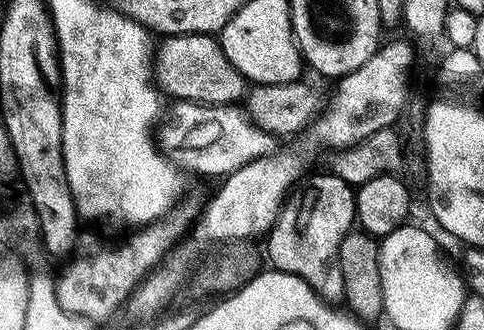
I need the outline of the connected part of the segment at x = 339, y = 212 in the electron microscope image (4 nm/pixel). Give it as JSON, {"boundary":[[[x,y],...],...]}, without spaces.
{"boundary":[[[332,173],[325,174],[307,174],[287,195],[265,236],[265,254],[271,268],[300,277],[321,299],[338,301],[344,296],[338,258],[341,242],[356,223],[355,188]]]}

